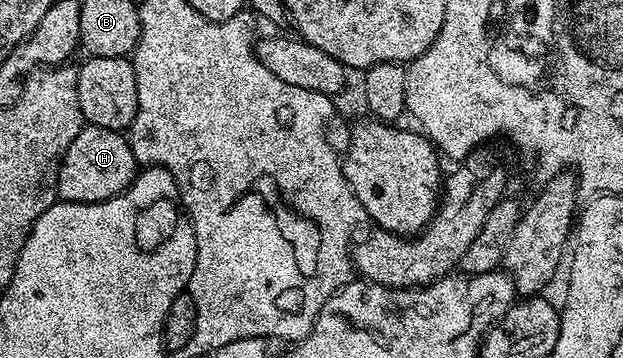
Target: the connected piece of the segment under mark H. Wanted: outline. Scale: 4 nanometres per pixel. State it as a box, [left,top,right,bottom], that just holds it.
[57,125,136,203]

